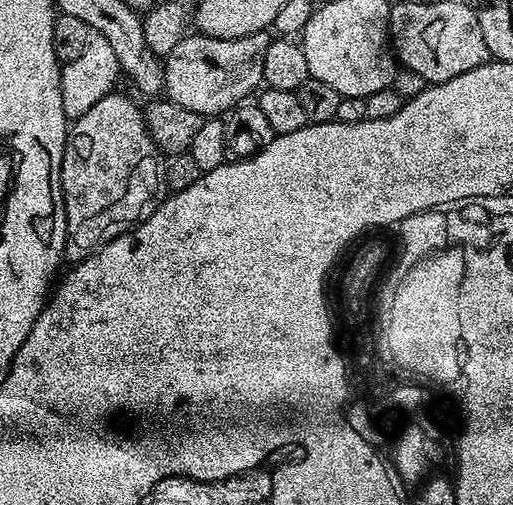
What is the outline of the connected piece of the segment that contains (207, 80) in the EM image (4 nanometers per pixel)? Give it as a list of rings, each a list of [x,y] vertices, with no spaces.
[[[266,31],[236,39],[193,36],[182,37],[164,57],[164,93],[169,100],[196,111],[203,119],[214,119],[243,104],[249,98],[246,96],[263,84],[264,55],[272,37]]]

